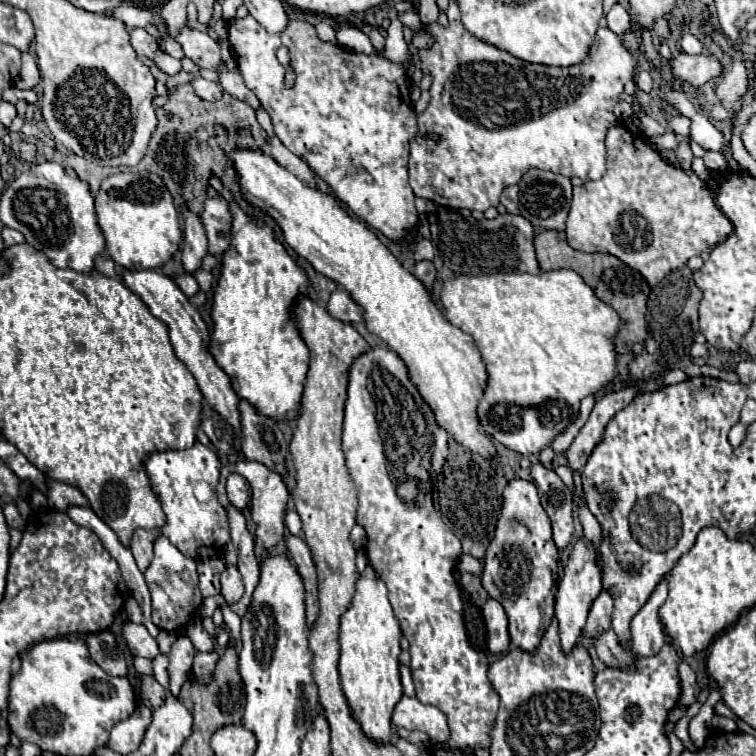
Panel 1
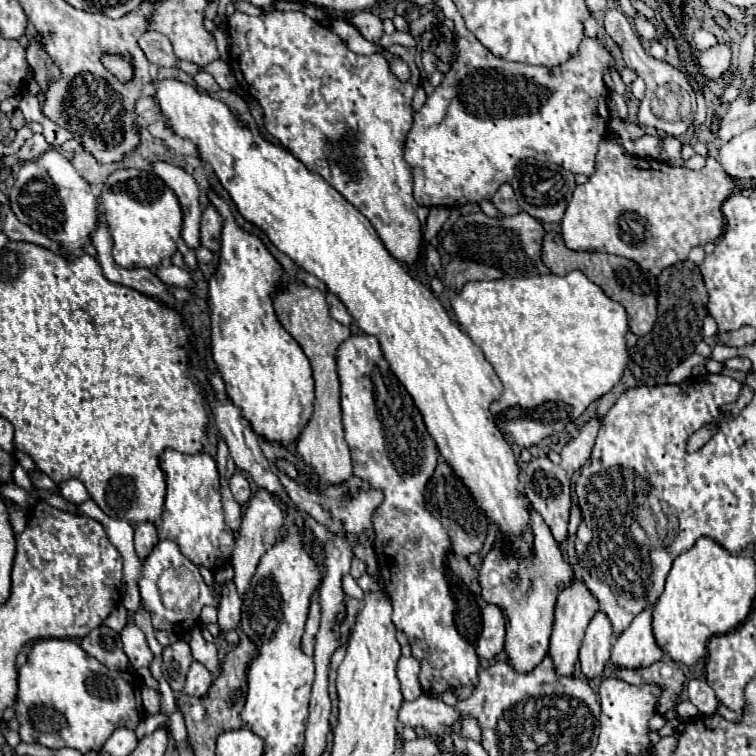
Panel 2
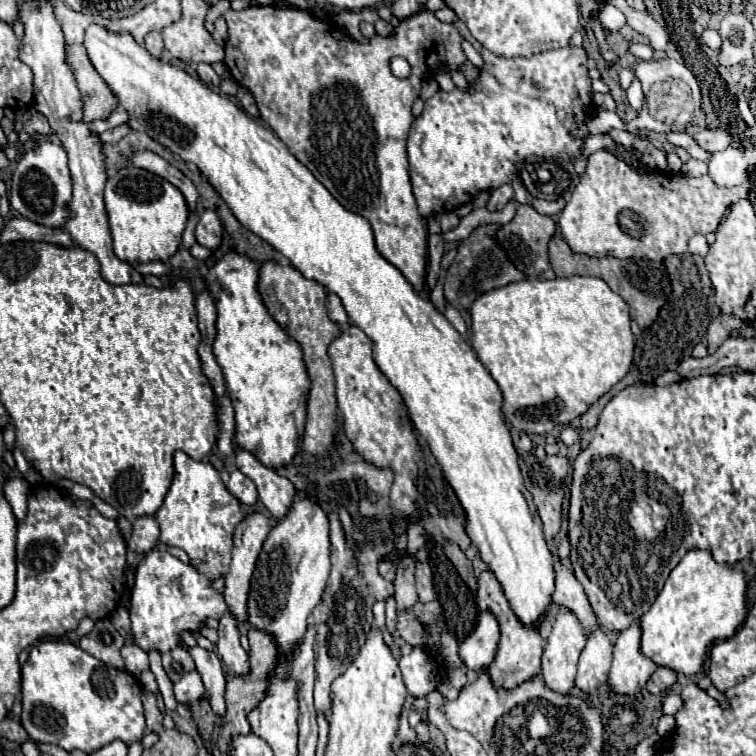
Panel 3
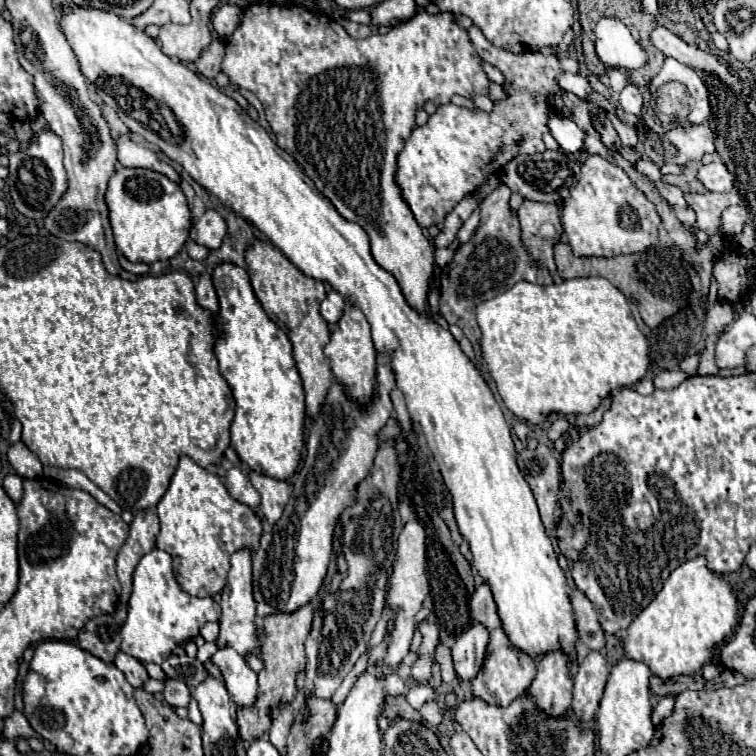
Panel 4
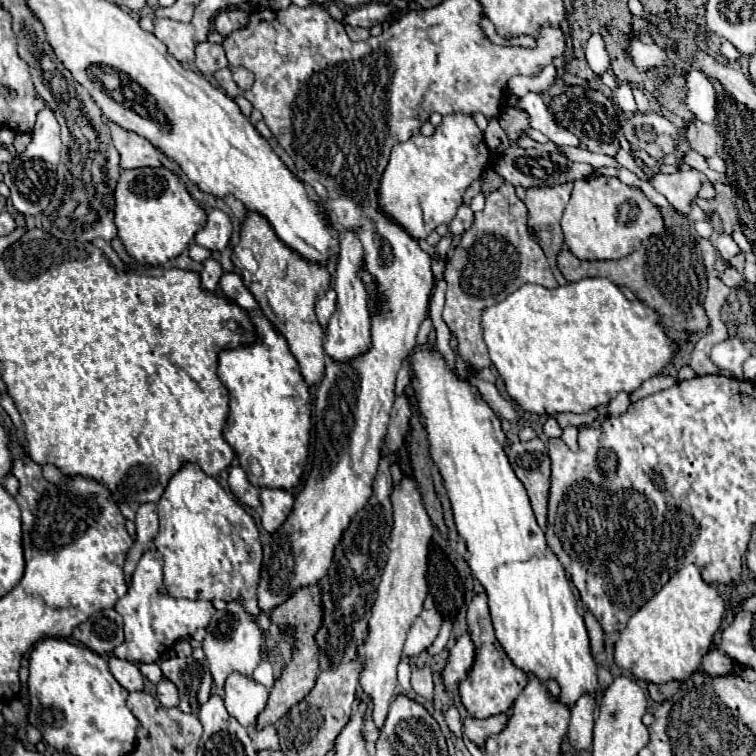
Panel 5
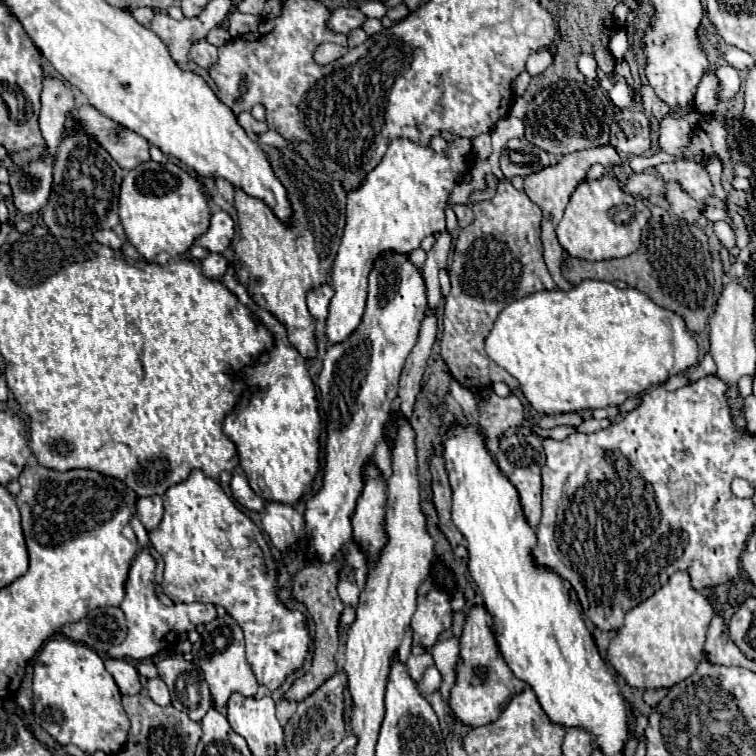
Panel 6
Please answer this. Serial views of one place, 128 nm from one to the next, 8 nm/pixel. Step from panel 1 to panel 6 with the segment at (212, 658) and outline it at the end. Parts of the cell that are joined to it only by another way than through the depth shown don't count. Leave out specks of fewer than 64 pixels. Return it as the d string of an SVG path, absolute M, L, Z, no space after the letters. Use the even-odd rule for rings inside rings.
M160 678L148 680L148 696L158 704L158 706L168 706L170 704L170 690Z

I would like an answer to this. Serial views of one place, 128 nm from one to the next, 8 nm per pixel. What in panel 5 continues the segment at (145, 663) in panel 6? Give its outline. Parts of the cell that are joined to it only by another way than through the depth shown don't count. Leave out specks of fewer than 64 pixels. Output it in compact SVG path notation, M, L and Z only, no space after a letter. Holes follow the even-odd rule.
M142 664L140 670L142 670L142 674L144 674L150 682L154 682L154 684L162 680L162 670L160 670L158 664Z

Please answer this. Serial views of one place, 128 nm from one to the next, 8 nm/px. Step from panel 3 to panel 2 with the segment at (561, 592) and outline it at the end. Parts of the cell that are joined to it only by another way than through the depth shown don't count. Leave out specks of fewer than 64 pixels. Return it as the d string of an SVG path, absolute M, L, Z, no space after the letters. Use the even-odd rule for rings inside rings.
M532 506L528 508L528 512L532 516L532 534L534 534L532 558L522 558L516 556L512 550L502 550L500 546L494 546L484 556L478 576L478 582L482 586L482 598L488 602L488 606L482 610L482 634L476 644L476 654L480 658L492 660L506 648L508 662L518 672L530 672L548 654L556 592L558 588L568 584L568 580L572 580L574 576L570 566L562 560L560 548L550 528L542 520L542 516ZM504 616L506 616L506 646L504 646Z

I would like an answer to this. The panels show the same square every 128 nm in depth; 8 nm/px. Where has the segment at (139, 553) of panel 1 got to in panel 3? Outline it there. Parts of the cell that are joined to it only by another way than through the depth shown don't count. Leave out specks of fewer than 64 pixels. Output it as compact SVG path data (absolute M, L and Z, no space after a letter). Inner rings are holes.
M140 516L132 522L132 536L128 538L128 546L136 552L148 552L158 544L158 524L152 516Z

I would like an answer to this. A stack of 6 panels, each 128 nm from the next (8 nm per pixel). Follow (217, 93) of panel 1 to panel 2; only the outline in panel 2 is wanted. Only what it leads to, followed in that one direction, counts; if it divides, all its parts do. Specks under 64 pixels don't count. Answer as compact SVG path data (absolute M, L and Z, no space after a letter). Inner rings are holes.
M198 72L198 74L194 76L194 80L196 80L196 86L198 86L202 92L216 94L216 92L220 90L220 86L216 84L216 80L214 80L210 74L206 74L206 72Z

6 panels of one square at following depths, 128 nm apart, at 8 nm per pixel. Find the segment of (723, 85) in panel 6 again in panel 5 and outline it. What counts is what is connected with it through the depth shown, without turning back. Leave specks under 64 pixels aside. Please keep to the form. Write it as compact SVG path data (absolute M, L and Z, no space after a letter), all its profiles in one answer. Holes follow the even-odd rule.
M682 70L686 80L686 108L696 116L696 120L712 124L716 118L716 90L710 78L696 70Z

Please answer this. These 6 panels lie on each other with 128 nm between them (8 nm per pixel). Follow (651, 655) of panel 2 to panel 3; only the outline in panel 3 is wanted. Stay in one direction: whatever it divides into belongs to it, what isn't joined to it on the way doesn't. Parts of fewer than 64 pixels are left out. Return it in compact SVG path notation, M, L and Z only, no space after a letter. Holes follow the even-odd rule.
M638 622L618 634L614 642L614 660L608 674L612 692L632 696L634 700L640 698L640 690L644 690L644 684L658 668L654 660L642 654L640 636L642 630Z

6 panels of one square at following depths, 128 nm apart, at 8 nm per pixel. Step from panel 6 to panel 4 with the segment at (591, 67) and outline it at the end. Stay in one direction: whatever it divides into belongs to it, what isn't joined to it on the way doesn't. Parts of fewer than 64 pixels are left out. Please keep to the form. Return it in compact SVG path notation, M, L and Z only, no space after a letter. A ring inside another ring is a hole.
M602 18L596 26L596 54L606 68L642 68L648 60L644 48L616 18Z

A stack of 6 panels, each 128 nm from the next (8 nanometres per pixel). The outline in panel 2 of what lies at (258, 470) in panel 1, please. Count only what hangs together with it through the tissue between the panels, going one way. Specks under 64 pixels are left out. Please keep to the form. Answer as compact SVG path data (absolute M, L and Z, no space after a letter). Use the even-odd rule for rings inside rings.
M258 488L248 506L246 506L246 512L242 516L242 526L240 526L240 536L236 540L236 548L232 552L232 566L234 566L234 584L238 588L240 594L246 592L248 584L250 584L250 578L254 576L256 572L256 566L260 562L260 558L264 556L264 552L270 549L280 538L280 530L284 526L284 512L282 512L282 506L280 502L276 500L274 494L270 494L268 490L264 488Z

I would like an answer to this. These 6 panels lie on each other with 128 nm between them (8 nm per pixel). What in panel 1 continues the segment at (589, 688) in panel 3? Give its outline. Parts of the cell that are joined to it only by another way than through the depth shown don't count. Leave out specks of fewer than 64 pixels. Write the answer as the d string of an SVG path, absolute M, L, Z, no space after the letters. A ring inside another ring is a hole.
M602 590L596 600L592 602L590 614L588 614L588 622L586 622L586 636L592 638L596 636L596 632L604 632L604 628L610 628L610 620L612 620L612 608L614 608L614 598L608 590Z

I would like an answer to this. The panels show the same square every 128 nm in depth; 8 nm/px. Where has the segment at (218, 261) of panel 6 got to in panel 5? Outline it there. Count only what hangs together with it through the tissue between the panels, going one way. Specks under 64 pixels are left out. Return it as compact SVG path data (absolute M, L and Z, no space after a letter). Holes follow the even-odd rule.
M208 258L204 262L204 270L200 272L202 276L202 288L208 292L216 292L218 290L218 280L222 276L222 266L220 262L216 262L214 258Z

